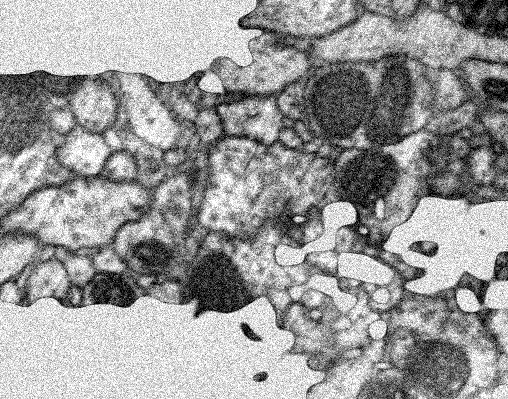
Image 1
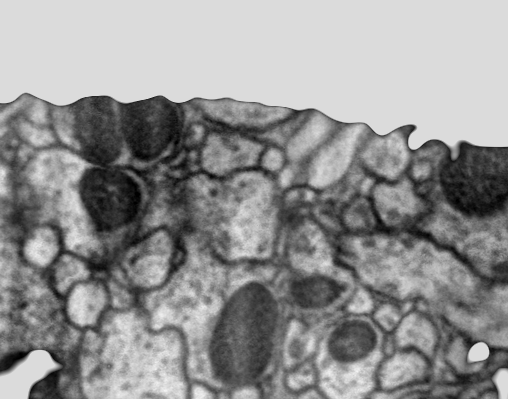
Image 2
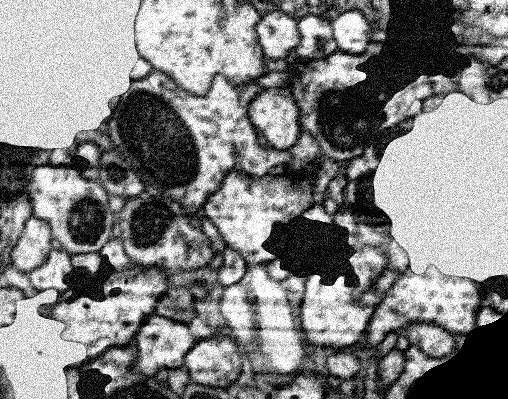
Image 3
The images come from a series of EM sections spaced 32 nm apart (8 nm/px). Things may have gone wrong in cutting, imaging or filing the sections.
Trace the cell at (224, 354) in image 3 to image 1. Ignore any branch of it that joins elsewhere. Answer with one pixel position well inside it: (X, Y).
(92, 105)

